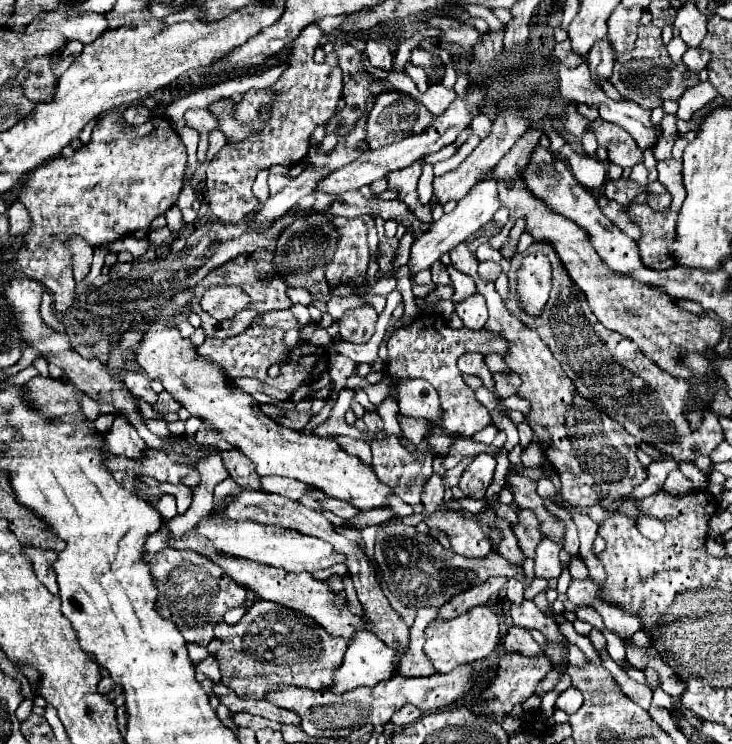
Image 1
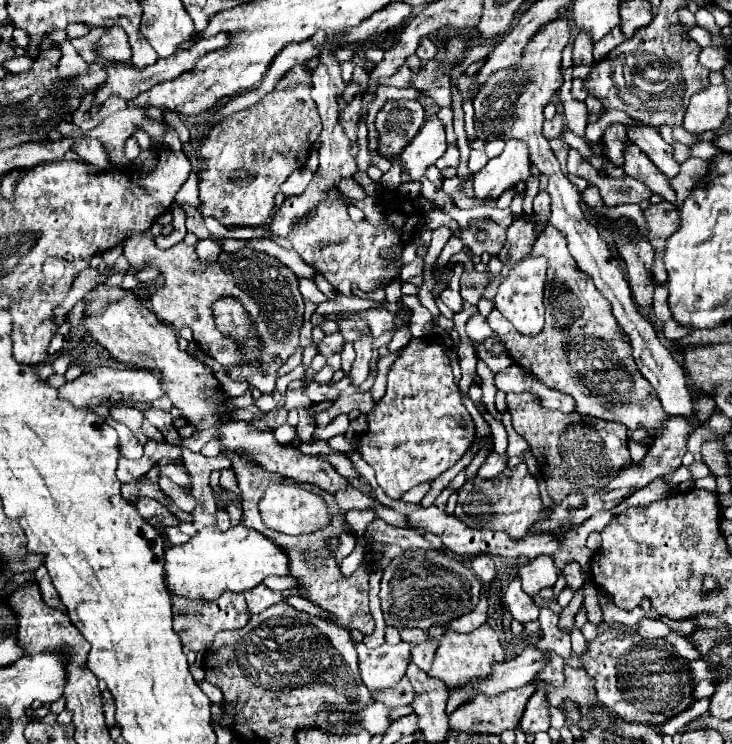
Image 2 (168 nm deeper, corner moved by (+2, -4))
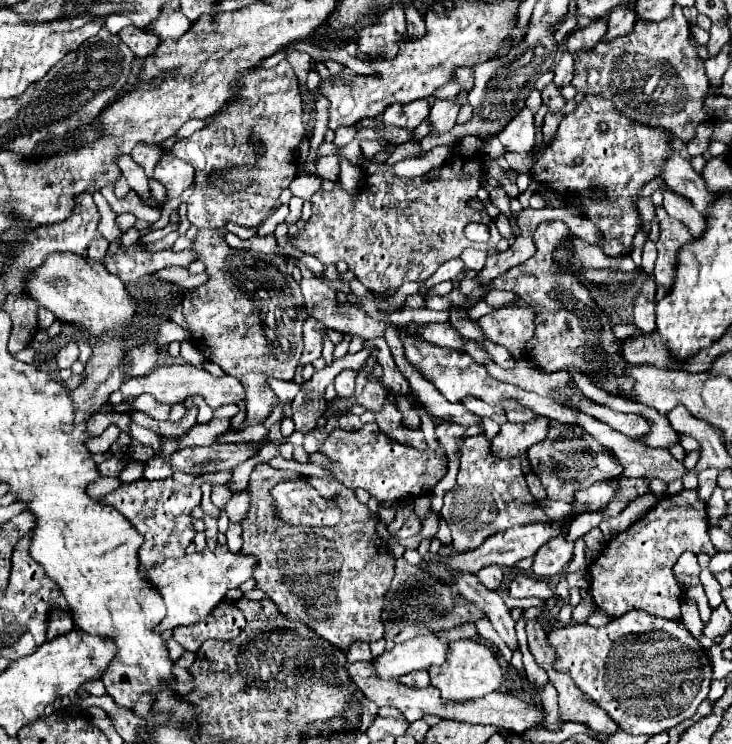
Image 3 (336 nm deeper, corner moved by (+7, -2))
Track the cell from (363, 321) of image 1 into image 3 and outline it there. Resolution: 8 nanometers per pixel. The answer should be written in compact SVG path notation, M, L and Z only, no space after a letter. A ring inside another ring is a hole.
M344 370L344 372L340 372L340 374L336 376L334 388L336 388L336 394L338 394L340 398L350 398L350 396L354 394L354 388L356 388L354 378L356 378L356 372L354 372L354 370Z

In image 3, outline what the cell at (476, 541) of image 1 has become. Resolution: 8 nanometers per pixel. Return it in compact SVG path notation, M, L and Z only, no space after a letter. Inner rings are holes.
M486 566L476 576L488 590L498 590L502 580L504 580L504 572L500 566Z

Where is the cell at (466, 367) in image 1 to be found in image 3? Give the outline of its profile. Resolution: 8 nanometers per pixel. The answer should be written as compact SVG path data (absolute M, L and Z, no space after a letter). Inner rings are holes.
M582 434L574 440L556 440L556 442L540 442L528 450L532 472L540 478L542 486L548 490L550 500L574 502L574 492L584 490L596 482L608 482L612 478L620 478L622 466L620 462L602 448L590 434Z

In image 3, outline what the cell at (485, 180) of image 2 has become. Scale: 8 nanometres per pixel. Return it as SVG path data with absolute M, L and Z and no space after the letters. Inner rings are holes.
M524 108L520 110L520 114L516 114L516 118L512 118L512 122L508 122L508 126L498 134L498 138L510 152L532 152L534 134L534 112Z

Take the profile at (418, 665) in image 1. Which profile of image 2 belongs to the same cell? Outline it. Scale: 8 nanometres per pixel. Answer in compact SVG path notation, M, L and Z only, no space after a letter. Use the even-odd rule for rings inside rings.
M407 678L399 680L399 684L395 688L389 688L389 690L381 690L381 692L373 692L373 698L375 700L381 700L389 706L407 706L413 702L413 688L409 684Z

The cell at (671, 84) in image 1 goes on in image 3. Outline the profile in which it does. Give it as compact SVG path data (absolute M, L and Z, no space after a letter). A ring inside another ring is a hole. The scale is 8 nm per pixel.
M682 8L660 22L638 20L634 32L610 42L602 40L592 50L578 50L574 58L572 86L584 94L598 94L610 98L622 114L648 124L668 128L682 142L696 136L696 126L710 120L704 106L710 94L704 60L698 58L690 44L690 24Z

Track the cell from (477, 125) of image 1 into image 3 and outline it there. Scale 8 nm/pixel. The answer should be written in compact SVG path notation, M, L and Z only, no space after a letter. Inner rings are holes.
M506 152L504 154L506 161L509 163L512 169L520 173L529 173L532 166L532 154L531 153L515 153Z

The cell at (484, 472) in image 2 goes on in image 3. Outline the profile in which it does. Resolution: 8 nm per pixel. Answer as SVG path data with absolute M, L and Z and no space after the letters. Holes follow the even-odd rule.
M536 416L530 422L522 424L502 424L498 436L492 440L492 454L496 458L514 458L526 454L526 450L542 442L548 436L548 424L550 418L546 416Z

